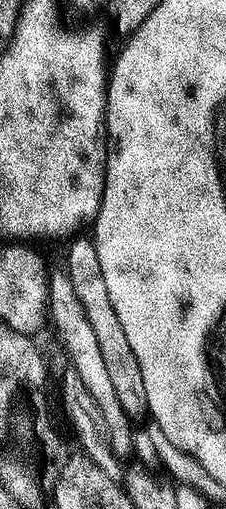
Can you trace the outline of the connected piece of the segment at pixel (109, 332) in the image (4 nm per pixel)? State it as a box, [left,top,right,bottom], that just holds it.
[64,234,147,421]

